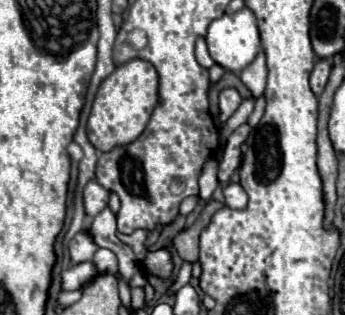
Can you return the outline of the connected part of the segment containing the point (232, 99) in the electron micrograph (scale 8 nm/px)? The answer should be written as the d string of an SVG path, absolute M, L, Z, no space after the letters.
M228 87L228 89L222 89L222 91L220 91L218 99L220 99L220 125L224 125L224 123L228 121L228 117L230 117L230 115L238 109L238 105L242 103L242 97L240 97L240 93L238 93L236 89Z

